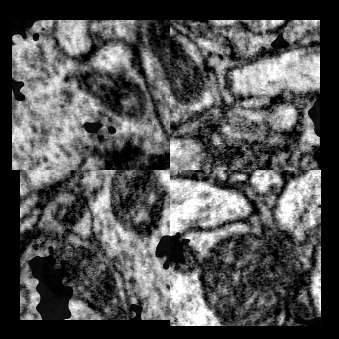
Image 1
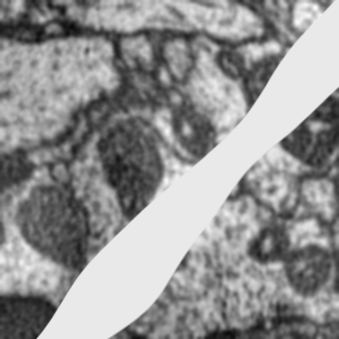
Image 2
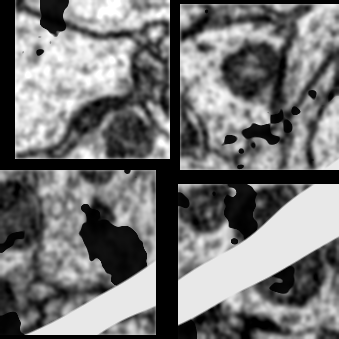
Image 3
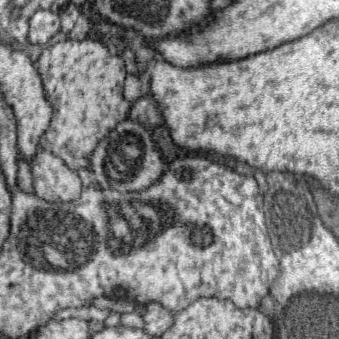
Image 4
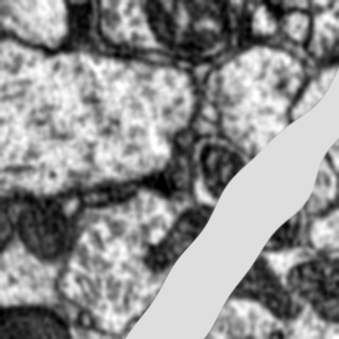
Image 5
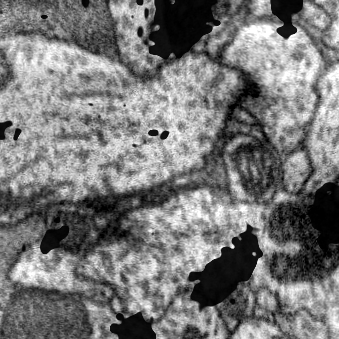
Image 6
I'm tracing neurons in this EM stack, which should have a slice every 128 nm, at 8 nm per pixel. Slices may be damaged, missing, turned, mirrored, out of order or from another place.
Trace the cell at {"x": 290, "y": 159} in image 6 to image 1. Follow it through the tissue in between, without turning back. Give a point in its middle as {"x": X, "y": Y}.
{"x": 120, "y": 24}

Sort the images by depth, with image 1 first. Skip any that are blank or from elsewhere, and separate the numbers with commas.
1, 2, 3, 4, 5, 6

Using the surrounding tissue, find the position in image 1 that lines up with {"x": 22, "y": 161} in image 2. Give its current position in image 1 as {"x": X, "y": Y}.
{"x": 51, "y": 206}

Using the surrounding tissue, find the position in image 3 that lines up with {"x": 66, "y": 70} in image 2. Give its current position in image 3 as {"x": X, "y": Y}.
{"x": 49, "y": 58}

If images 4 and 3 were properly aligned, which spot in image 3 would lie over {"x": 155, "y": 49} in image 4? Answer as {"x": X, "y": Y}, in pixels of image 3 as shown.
{"x": 147, "y": 16}

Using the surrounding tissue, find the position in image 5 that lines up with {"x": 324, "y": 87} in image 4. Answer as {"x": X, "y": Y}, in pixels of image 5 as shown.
{"x": 11, "y": 112}

